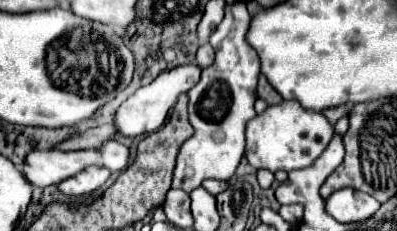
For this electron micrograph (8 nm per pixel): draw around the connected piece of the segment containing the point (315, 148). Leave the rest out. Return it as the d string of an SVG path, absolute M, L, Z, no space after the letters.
M282 101L278 105L266 107L264 113L256 115L246 125L246 159L258 169L276 171L292 171L304 169L314 163L320 153L326 149L334 135L334 127L322 113L308 111L296 101Z

